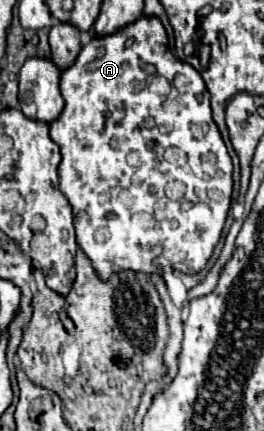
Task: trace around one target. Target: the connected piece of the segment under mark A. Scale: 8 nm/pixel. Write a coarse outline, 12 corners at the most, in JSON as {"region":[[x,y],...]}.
{"region":[[156,16],[50,124],[98,276],[200,272],[232,160]]}

